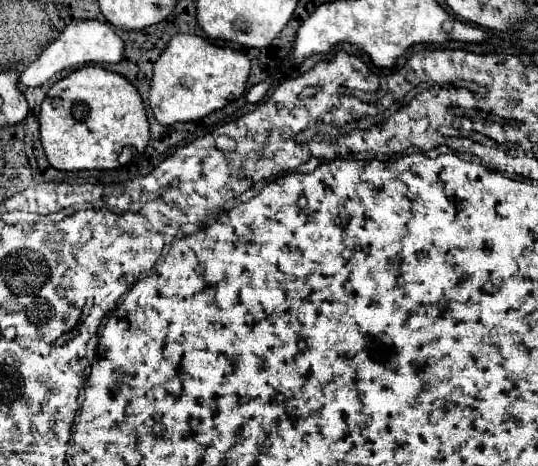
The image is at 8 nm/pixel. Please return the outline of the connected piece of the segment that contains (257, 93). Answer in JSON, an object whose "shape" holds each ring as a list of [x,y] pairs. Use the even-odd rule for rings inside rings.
{"shape":[[[271,79],[253,85],[253,87],[249,89],[249,93],[247,93],[247,101],[249,101],[249,103],[257,103],[257,101],[261,101],[261,99],[265,97],[265,93],[269,91],[269,87],[271,87]]]}

